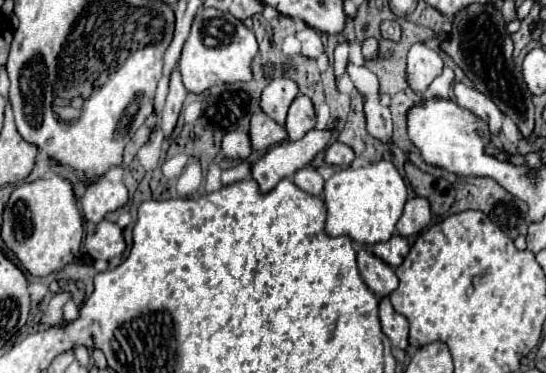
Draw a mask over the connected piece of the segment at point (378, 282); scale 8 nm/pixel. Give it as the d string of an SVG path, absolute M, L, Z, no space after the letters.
M366 249L358 251L358 269L364 283L378 295L386 297L398 287L398 277L392 267L388 267L382 259L368 253Z

